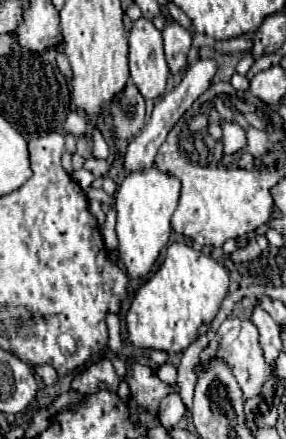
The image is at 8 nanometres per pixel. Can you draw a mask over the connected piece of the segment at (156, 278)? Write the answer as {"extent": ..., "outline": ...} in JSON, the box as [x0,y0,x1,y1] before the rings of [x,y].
{"extent":[125,242,229,354],"outline":[[[173,242],[169,244],[165,252],[165,260],[161,266],[135,290],[133,300],[127,308],[125,322],[127,322],[127,334],[129,340],[139,348],[151,348],[151,350],[165,350],[169,354],[183,352],[191,342],[197,340],[197,330],[203,322],[211,322],[215,314],[219,312],[219,306],[223,298],[227,296],[229,276],[223,266],[219,266],[215,260],[203,256],[201,252],[193,250],[185,242]]]}

